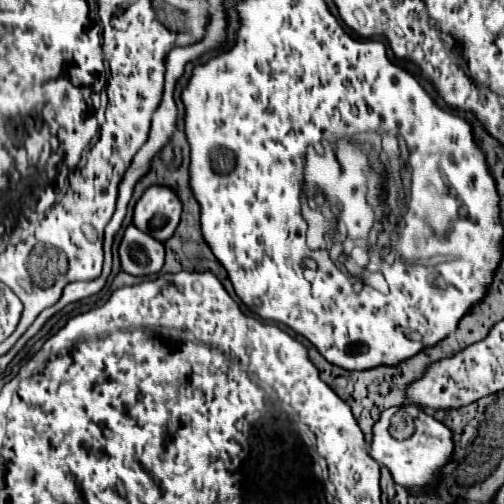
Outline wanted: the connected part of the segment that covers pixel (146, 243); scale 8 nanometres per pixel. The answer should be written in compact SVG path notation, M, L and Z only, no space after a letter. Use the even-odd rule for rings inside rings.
M128 226L124 238L118 248L122 270L134 276L146 276L160 272L164 266L164 242L158 242L150 234L136 230L136 226Z

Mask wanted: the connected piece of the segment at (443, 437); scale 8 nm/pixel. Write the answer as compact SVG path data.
M392 406L380 414L372 428L372 458L392 472L396 484L412 492L420 492L424 486L434 484L434 474L448 462L452 448L452 432L418 406Z

